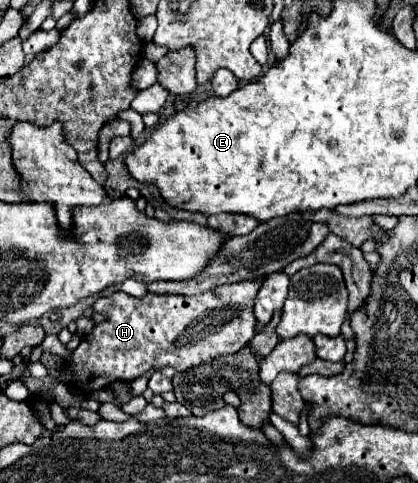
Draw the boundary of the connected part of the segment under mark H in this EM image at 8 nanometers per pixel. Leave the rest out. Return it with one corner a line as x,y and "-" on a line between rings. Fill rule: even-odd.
266,277
216,287
196,297
146,293
138,299
122,291
98,297
94,311
106,315
106,321
94,325
78,349
72,351
66,365
74,371
74,377
64,373
68,383
90,393
90,389
96,391
114,381
140,377
148,369
174,367
186,371
216,357
240,351
256,333
254,299
264,279

